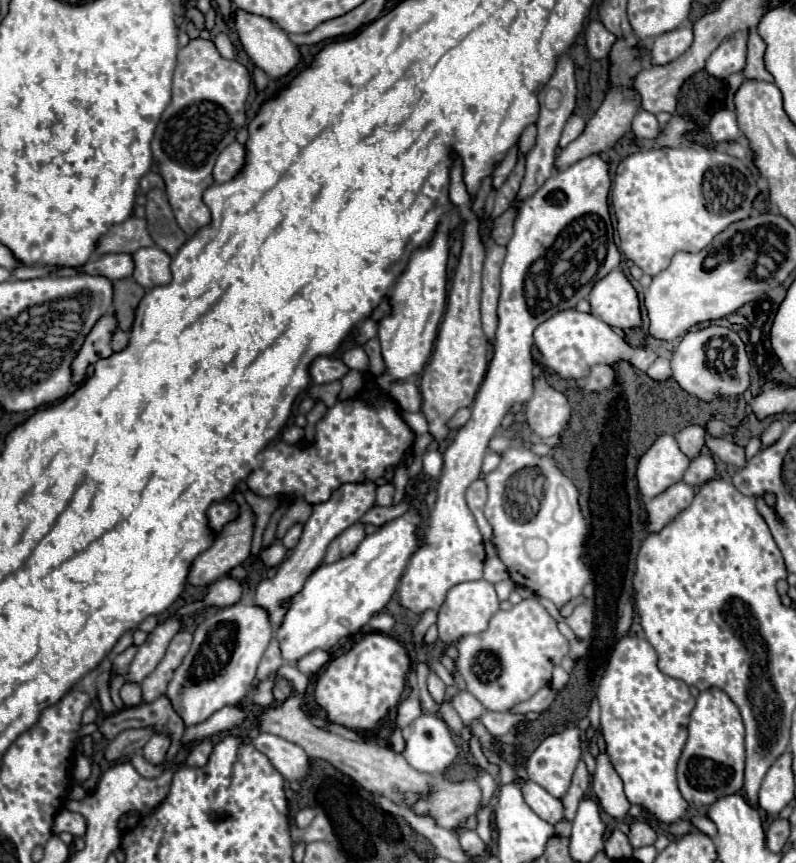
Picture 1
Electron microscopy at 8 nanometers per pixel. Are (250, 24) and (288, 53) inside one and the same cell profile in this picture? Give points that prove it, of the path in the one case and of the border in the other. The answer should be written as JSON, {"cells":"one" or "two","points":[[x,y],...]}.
{"cells":"one","points":[[279,43]]}

